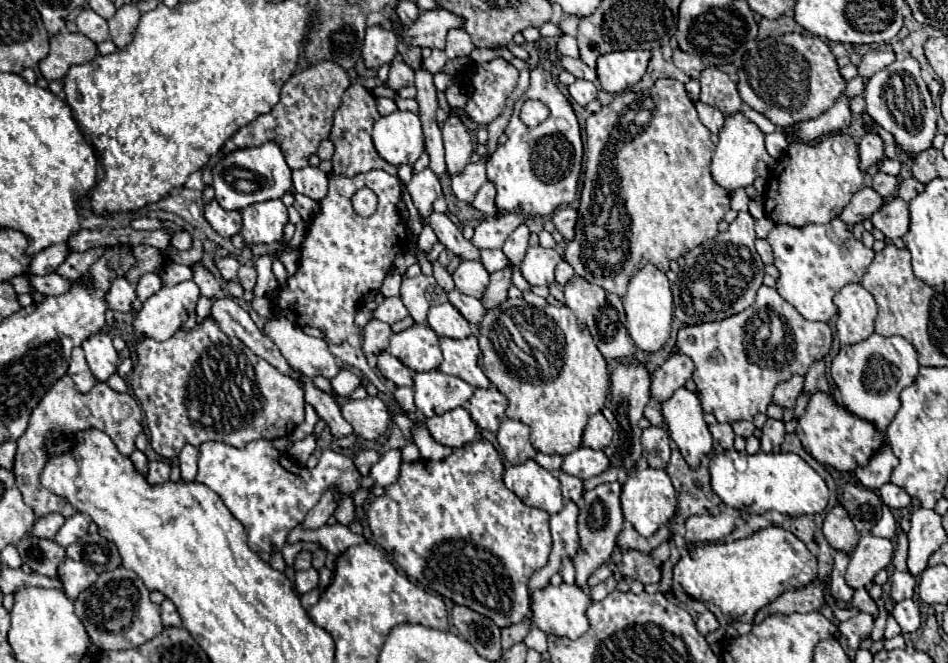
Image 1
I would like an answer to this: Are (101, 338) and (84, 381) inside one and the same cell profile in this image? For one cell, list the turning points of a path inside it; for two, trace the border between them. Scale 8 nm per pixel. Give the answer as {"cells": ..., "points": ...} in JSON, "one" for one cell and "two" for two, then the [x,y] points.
{"cells":"two","points":[[82,347],[83,351],[85,352],[87,363],[89,364],[89,369],[91,369],[91,373],[93,373],[93,375],[95,376],[96,382]]}

